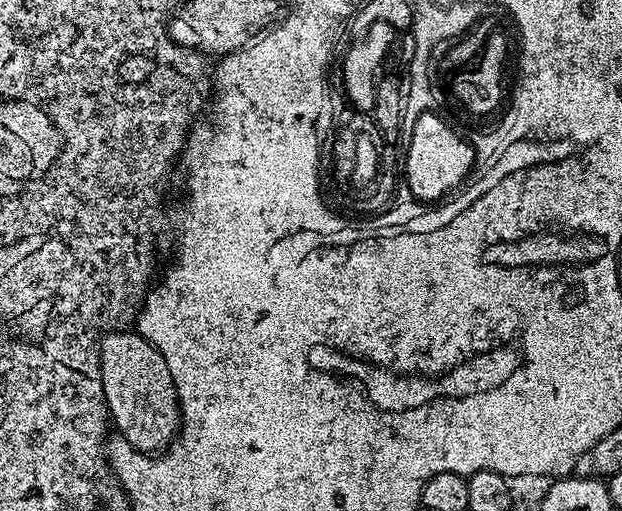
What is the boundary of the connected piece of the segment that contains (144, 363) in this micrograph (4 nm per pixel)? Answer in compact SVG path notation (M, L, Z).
M116 330L102 333L99 341L99 361L101 362L101 386L105 394L105 402L110 423L120 437L129 442L136 452L158 454L179 434L181 417L179 399L173 386L173 374L169 374L169 366L165 366L165 358L146 338L135 330Z

